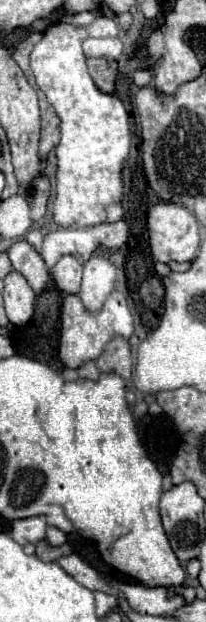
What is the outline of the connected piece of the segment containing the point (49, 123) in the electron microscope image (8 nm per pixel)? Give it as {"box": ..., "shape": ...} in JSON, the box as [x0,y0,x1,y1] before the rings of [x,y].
{"box":[39,91,59,161],"shape":[[[41,91],[39,93],[39,105],[41,105],[41,121],[43,121],[43,127],[41,127],[41,145],[39,145],[39,157],[41,161],[47,161],[47,155],[57,147],[59,143],[59,117],[57,113],[53,111],[51,103],[47,101],[45,93]]]}

